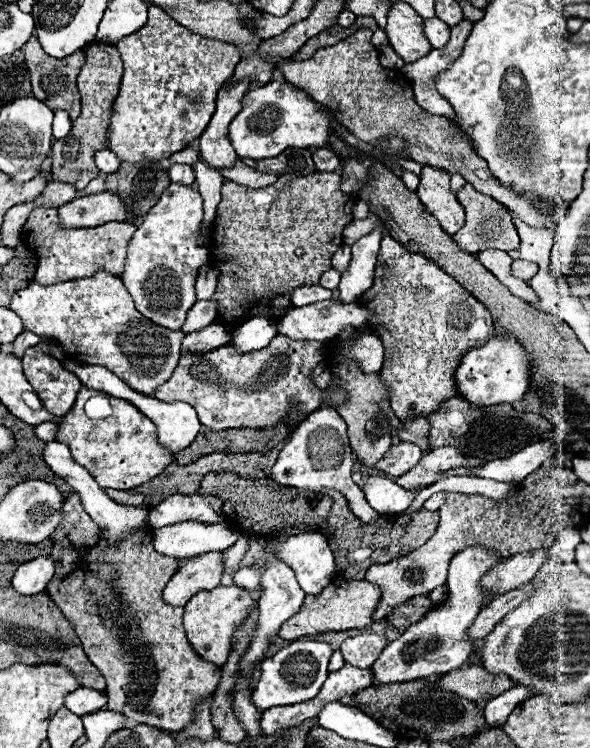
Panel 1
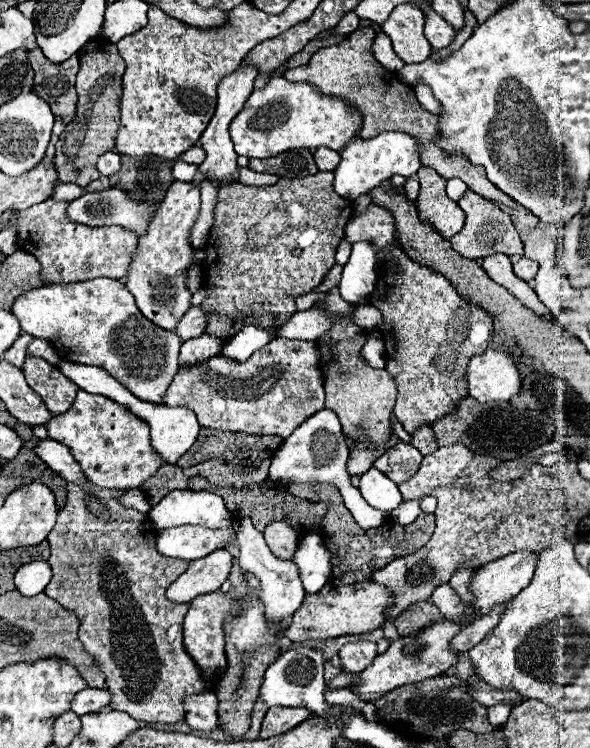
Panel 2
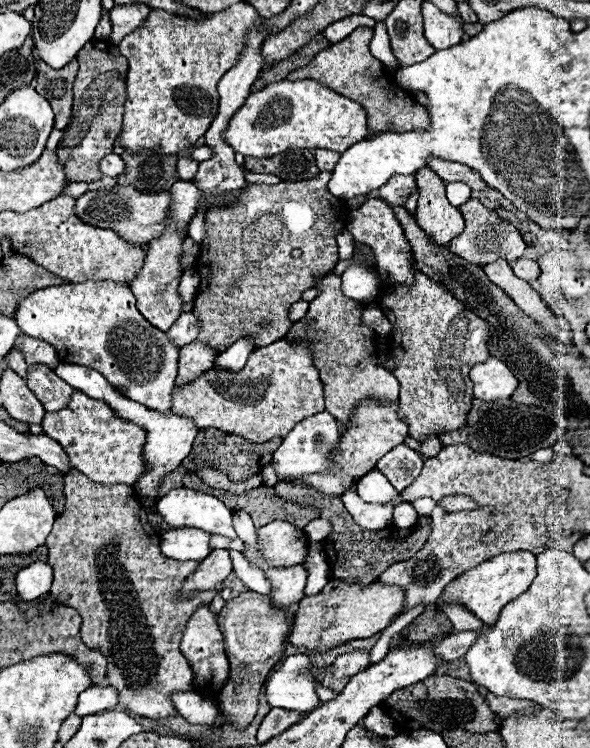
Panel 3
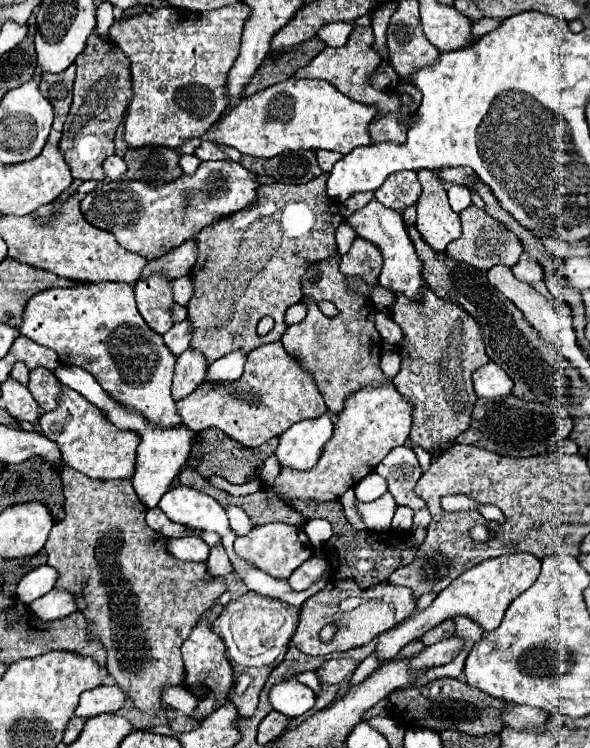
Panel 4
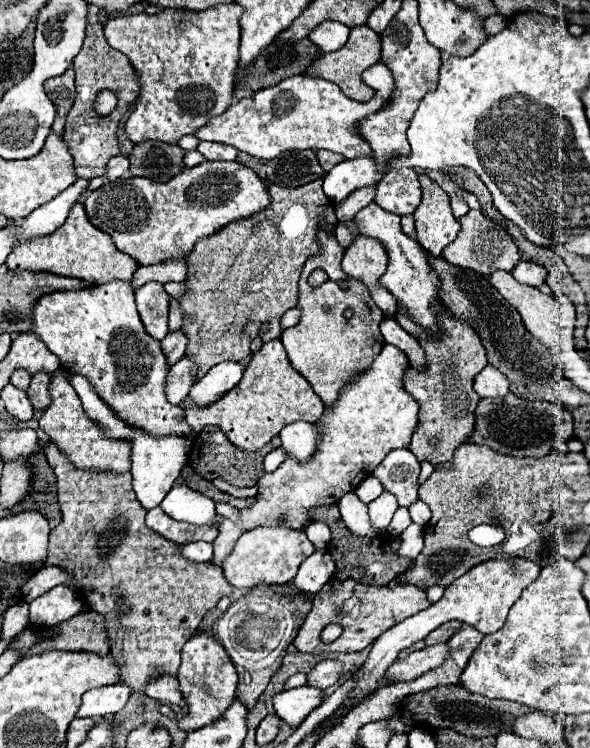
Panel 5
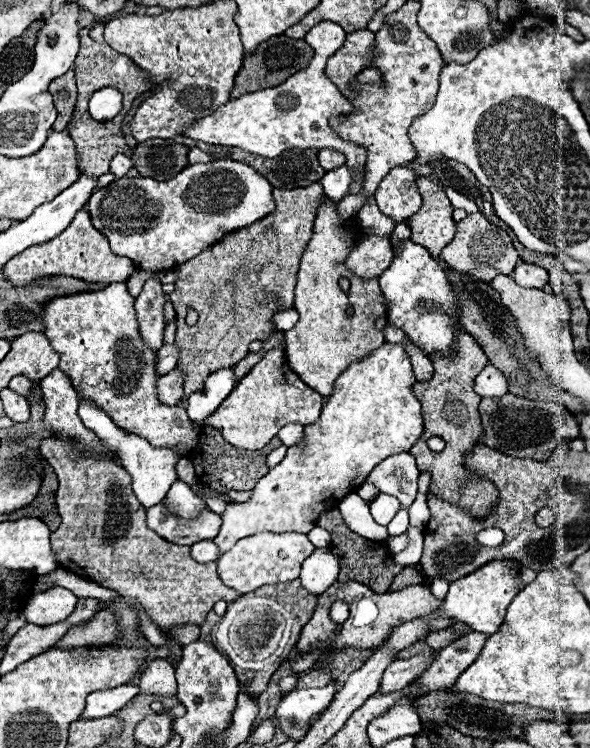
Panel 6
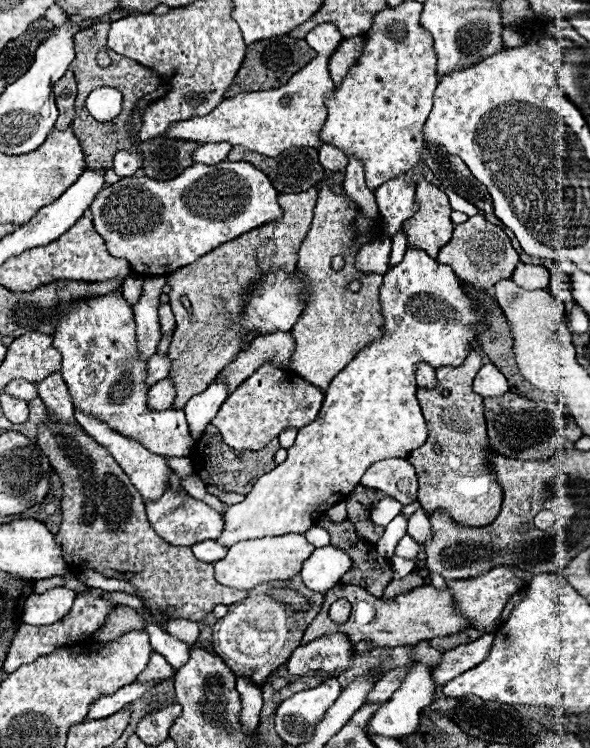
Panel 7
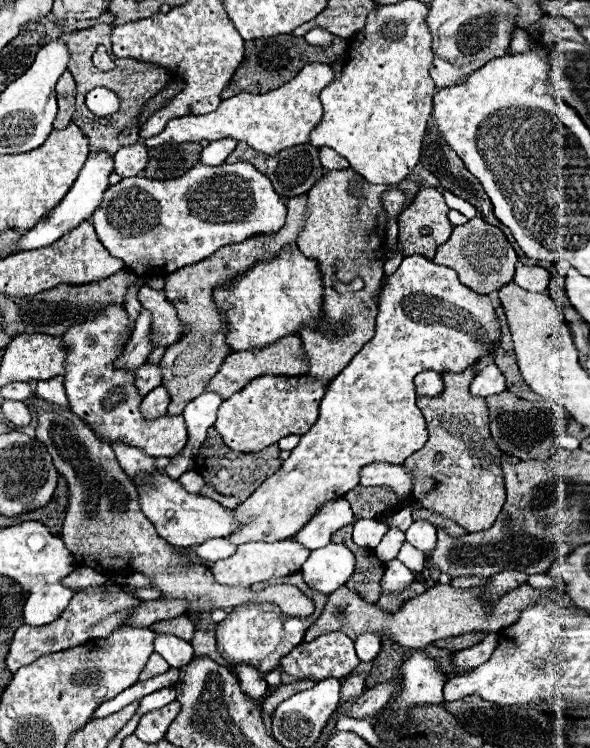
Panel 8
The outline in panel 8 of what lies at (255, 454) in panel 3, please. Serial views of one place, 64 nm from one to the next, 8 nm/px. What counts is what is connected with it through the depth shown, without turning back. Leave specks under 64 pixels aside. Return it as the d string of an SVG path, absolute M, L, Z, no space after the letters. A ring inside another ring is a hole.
M210 428L208 438L206 438L204 446L200 448L194 470L204 478L204 482L208 486L214 486L216 492L220 492L224 496L236 496L240 502L244 502L268 476L272 476L282 466L282 460L278 458L278 454L280 454L278 444L272 444L272 446L264 448L262 452L248 452L248 454L234 452L224 444L220 434L214 428Z

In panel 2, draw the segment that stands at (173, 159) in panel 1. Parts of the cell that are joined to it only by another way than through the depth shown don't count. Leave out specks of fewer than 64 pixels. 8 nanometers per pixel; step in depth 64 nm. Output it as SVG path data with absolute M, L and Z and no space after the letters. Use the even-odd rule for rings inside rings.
M196 146L178 156L178 160L184 160L184 162L188 162L188 164L200 164L204 158L206 158L206 152L204 152L202 148L196 148Z

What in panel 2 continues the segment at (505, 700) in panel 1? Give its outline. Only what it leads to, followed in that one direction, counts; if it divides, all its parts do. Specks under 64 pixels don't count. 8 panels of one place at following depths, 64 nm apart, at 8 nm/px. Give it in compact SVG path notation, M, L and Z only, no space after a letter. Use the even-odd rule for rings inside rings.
M498 704L494 708L490 708L490 714L488 714L488 720L492 722L492 726L502 726L506 720L508 720L508 712L512 710L512 706L504 706L504 704Z

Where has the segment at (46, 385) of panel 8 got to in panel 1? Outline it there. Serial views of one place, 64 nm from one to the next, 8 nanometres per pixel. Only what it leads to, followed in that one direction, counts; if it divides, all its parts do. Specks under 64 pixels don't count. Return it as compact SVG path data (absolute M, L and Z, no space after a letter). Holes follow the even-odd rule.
M84 386L80 388L72 410L62 416L56 440L70 446L72 458L84 466L102 488L132 490L152 480L174 460L172 454L156 442L154 424L130 402Z

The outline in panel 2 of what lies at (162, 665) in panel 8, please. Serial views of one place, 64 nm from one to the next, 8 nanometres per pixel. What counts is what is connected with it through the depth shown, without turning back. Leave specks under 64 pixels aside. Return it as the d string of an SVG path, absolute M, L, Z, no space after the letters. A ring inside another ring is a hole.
M204 692L204 694L192 694L184 698L184 712L186 712L186 722L192 730L202 730L202 732L212 732L214 724L214 714L218 712L218 700L214 698L216 694Z

